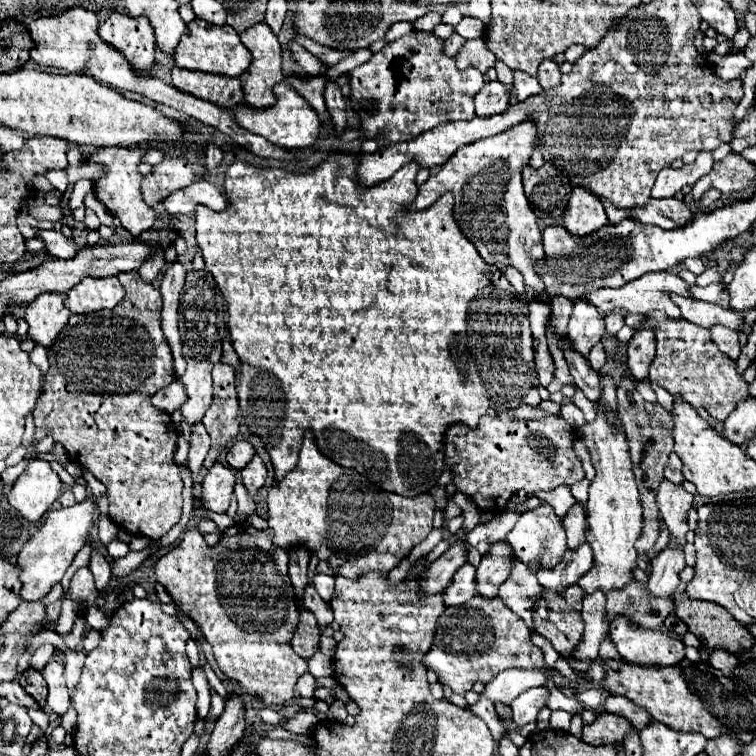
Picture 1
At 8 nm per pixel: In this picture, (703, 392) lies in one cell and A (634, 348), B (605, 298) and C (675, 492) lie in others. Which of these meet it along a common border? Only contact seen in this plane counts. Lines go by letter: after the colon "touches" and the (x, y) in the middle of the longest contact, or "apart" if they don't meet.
A: touches (655, 348)
B: touches (664, 314)
C: apart

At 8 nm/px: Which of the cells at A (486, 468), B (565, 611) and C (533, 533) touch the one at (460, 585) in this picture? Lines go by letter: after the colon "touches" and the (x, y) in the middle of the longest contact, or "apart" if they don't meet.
A: apart
B: apart
C: apart

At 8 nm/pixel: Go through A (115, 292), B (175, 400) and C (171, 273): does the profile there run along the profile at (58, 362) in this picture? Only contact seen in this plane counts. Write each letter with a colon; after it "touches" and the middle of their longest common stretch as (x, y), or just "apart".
A: touches (106, 309)
B: touches (154, 393)
C: touches (164, 333)

